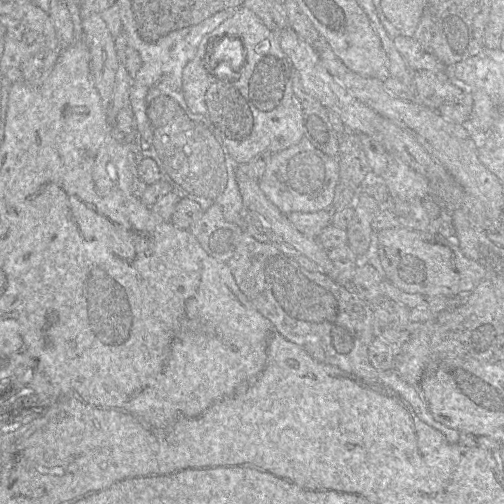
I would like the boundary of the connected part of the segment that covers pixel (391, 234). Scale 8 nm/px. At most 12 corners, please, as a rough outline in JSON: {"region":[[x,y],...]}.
{"region":[[396,227],[377,239],[384,280],[462,296],[485,279],[455,235]]}

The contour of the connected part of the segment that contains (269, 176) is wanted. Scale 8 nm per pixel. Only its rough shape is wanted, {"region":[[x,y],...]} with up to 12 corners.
{"region":[[303,138],[258,184],[285,215],[331,209],[339,162]]}

